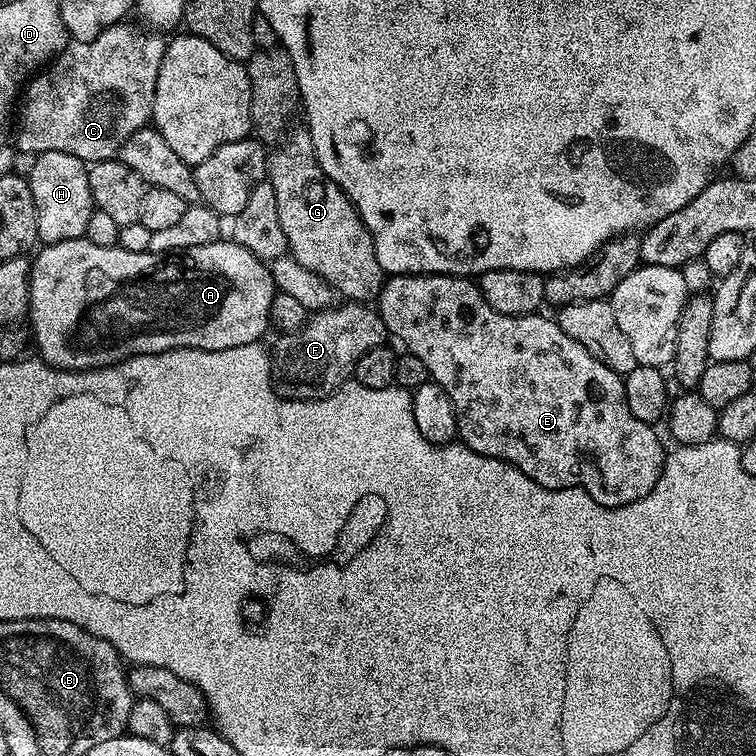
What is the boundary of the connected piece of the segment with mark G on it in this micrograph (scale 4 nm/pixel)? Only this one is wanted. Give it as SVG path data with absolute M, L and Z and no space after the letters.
M307 131L295 132L269 155L266 177L274 186L274 198L278 198L278 222L282 222L288 251L298 263L331 284L341 297L352 302L375 301L386 274L378 266L374 242L350 198L322 170Z

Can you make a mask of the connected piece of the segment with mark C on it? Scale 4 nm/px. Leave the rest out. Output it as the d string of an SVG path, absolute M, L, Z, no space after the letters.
M128 23L110 26L90 42L72 40L43 71L27 81L22 92L24 109L20 112L20 133L16 136L15 144L21 153L39 154L62 150L62 154L74 154L74 158L88 164L97 164L100 160L117 159L121 146L137 130L149 127L166 40L160 37L163 35L159 31L144 26L135 28Z

